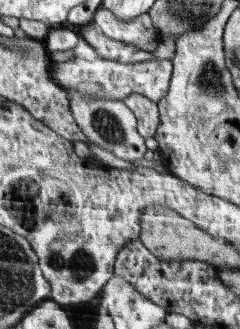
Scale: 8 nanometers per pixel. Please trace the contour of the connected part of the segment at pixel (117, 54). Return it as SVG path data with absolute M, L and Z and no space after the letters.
M93 20L87 25L74 26L82 38L99 53L101 58L109 58L117 62L135 64L155 60L153 49L141 49L139 45L127 44L114 38L109 38Z

